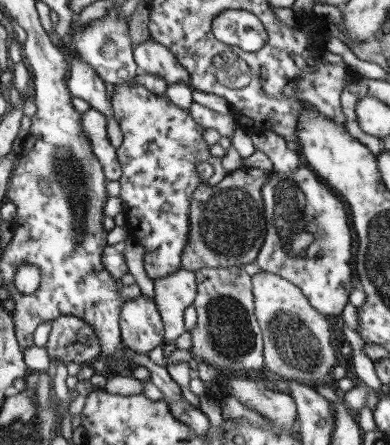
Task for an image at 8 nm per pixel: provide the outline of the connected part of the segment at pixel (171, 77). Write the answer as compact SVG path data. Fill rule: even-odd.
M153 38L133 49L133 57L141 72L162 76L168 84L181 82L193 88L190 73L163 44Z

